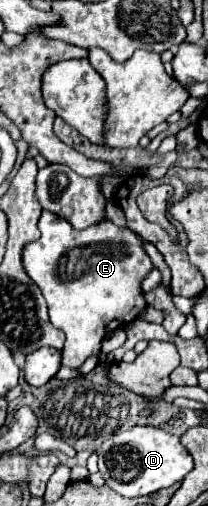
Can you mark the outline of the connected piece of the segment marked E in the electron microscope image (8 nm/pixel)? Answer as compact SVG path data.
M43 211L39 229L41 237L25 247L25 271L41 289L49 307L51 323L67 335L63 365L77 369L87 357L101 351L105 335L135 321L147 307L141 281L155 265L143 249L143 237L109 219L77 231L67 219Z

